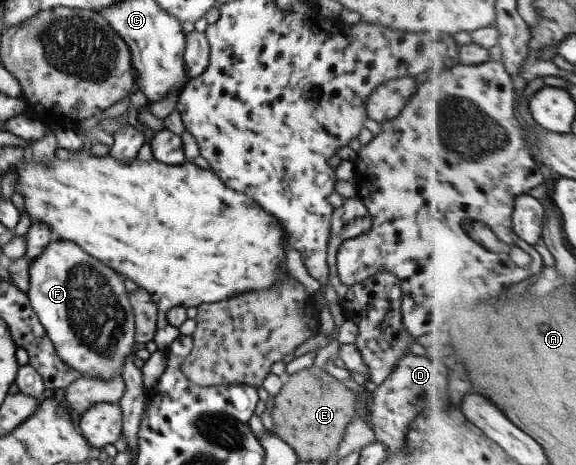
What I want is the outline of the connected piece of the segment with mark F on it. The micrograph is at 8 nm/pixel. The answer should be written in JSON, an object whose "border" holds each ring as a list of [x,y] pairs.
{"border":[[[50,239],[27,269],[30,307],[42,324],[56,355],[88,379],[110,381],[137,347],[134,314],[122,279],[72,241]]]}

